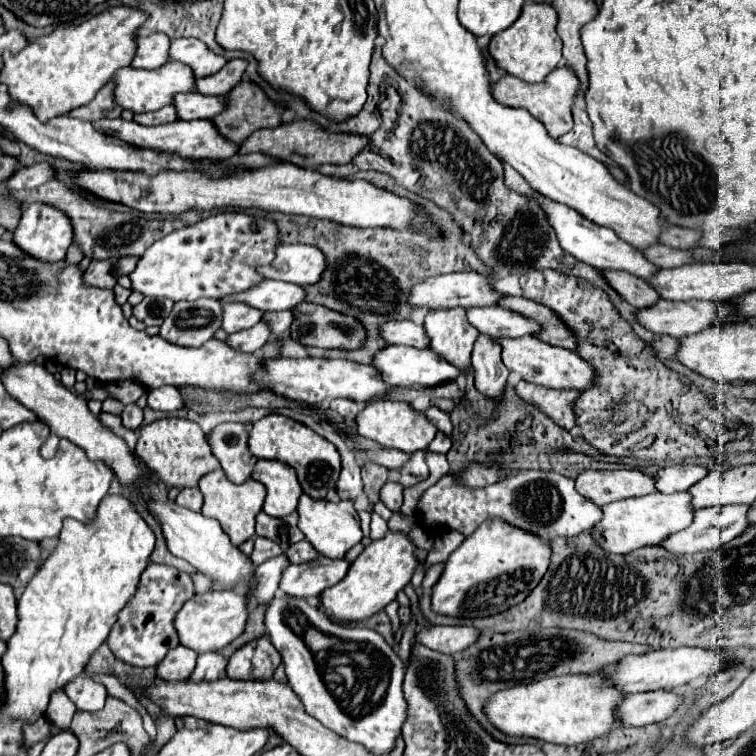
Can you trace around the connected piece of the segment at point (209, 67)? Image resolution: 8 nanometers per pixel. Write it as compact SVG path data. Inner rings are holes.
M177 38L177 40L171 40L169 58L175 60L175 62L181 62L185 66L189 66L193 70L195 78L215 74L227 62L223 56L213 54L197 38Z

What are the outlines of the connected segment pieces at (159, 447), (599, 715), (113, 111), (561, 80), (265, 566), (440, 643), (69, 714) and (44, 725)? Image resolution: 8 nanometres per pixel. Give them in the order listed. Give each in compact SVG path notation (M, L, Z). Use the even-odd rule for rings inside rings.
M161 418L161 420L145 424L139 430L135 452L145 462L145 466L151 472L155 472L157 478L161 478L169 488L171 486L179 486L179 488L197 486L201 476L219 468L219 460L213 456L207 444L207 436L199 428L199 424L185 418Z
M569 674L495 692L491 700L483 704L483 712L489 724L505 736L535 738L569 746L591 742L617 726L617 706L621 698L623 692L611 688L597 674Z
M109 82L97 92L97 96L89 104L75 108L73 112L69 112L69 116L87 120L87 122L95 122L99 118L119 118L121 112L123 110L113 104L113 84Z
M561 66L561 68L555 68L543 82L539 84L527 84L515 76L501 76L491 92L493 92L493 98L499 102L499 104L505 104L505 106L511 106L511 108L525 108L529 110L529 114L537 120L541 120L541 124L545 124L545 130L549 132L549 136L553 136L555 140L559 136L563 136L565 132L569 132L573 128L573 120L571 120L571 106L573 106L573 100L575 100L575 92L579 88L579 80L577 76Z
M283 556L271 558L267 562L263 562L261 566L257 566L257 592L245 592L245 596L249 598L251 606L263 606L267 602L271 602L277 586L279 586L279 578L283 568L289 564L289 560Z
M427 626L415 634L415 642L441 654L455 654L477 640L477 630L469 626Z
M55 692L51 702L49 702L49 708L47 708L47 718L61 730L67 730L69 728L69 722L75 714L75 704L67 698L65 692Z
M39 718L35 724L25 724L25 728L23 728L25 744L33 746L35 742L47 738L47 734L49 734L49 726L51 726L51 722L49 722L47 718Z

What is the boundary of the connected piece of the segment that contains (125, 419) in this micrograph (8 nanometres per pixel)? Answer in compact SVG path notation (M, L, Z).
M127 404L121 414L121 424L129 430L139 430L143 422L143 410L137 404Z

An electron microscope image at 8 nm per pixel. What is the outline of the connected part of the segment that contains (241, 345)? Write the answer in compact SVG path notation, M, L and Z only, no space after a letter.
M259 322L255 324L253 328L249 330L241 330L241 332L235 332L235 334L229 334L227 336L227 344L231 348L237 348L239 352L245 352L245 354L253 354L253 352L259 352L261 346L269 340L271 332L269 332L269 326L265 322Z

